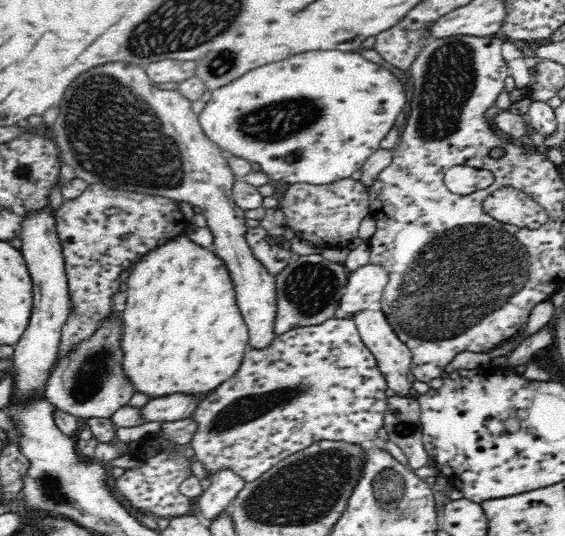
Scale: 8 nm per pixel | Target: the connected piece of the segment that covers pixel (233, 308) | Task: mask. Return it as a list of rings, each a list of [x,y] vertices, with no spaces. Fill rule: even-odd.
[[[187,234],[169,239],[165,244],[156,246],[153,250],[146,252],[139,260],[132,264],[124,276],[123,290],[127,291],[126,309],[121,313],[123,327],[125,327],[122,341],[125,352],[123,367],[125,368],[126,376],[135,383],[137,392],[150,394],[153,398],[169,396],[168,394],[176,392],[207,395],[222,382],[229,380],[241,367],[245,357],[245,348],[248,345],[248,328],[240,308],[237,306],[237,292],[235,292],[235,283],[231,279],[229,269],[227,269],[223,259],[212,248],[203,247],[195,243]]]

